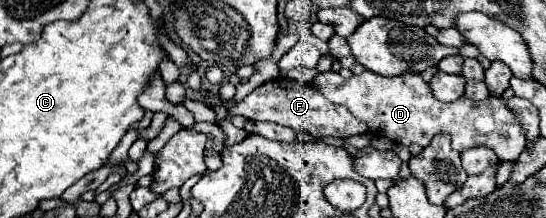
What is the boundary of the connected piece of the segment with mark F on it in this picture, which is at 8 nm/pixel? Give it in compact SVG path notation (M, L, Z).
M277 77L269 83L259 85L253 93L249 93L243 101L237 105L231 105L225 101L225 107L233 115L243 115L249 121L273 121L279 125L287 125L295 129L297 133L307 133L313 137L353 137L353 135L363 135L367 133L367 125L359 121L355 115L351 115L343 105L331 103L315 85L303 83L299 79L287 79L287 77Z

